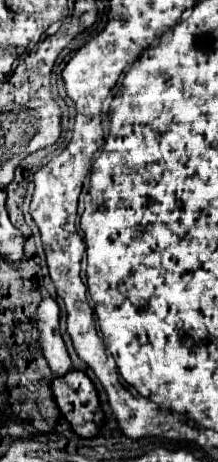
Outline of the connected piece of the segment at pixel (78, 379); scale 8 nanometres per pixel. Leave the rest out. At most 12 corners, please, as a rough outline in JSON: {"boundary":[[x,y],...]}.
{"boundary":[[82,371],[52,379],[62,415],[80,437],[104,421],[92,381]]}

